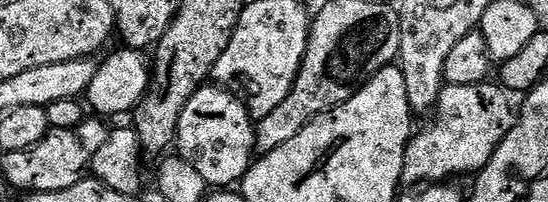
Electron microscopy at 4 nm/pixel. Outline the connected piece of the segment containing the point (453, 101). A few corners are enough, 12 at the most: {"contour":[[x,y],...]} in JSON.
{"contour":[[498,83],[447,84],[402,183],[478,174],[517,119]]}

